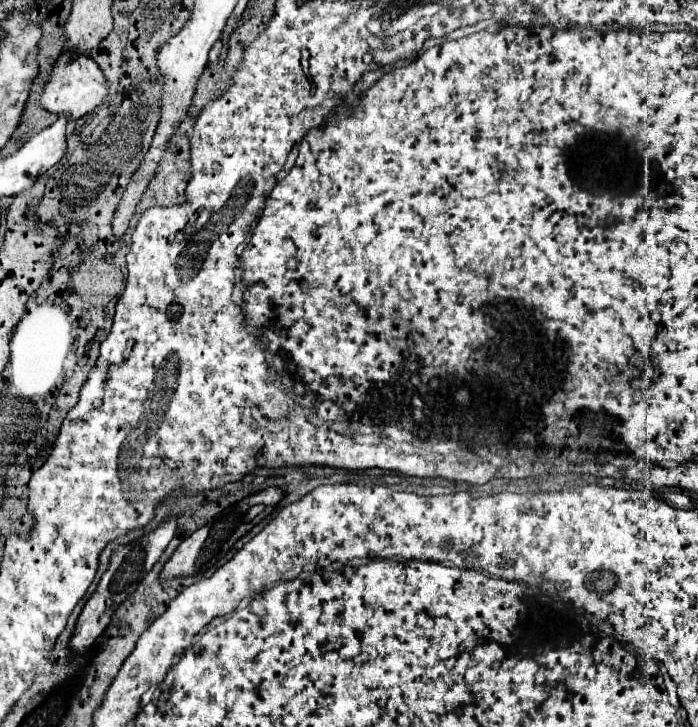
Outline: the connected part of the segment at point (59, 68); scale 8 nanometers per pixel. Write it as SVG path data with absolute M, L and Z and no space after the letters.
M64 52L52 72L50 82L44 88L44 94L40 98L42 106L48 112L54 114L66 114L68 118L82 118L84 114L92 112L94 108L98 108L104 98L108 94L108 86L106 86L106 76L100 70L100 66L92 60L92 56L86 54L72 54L72 52Z

